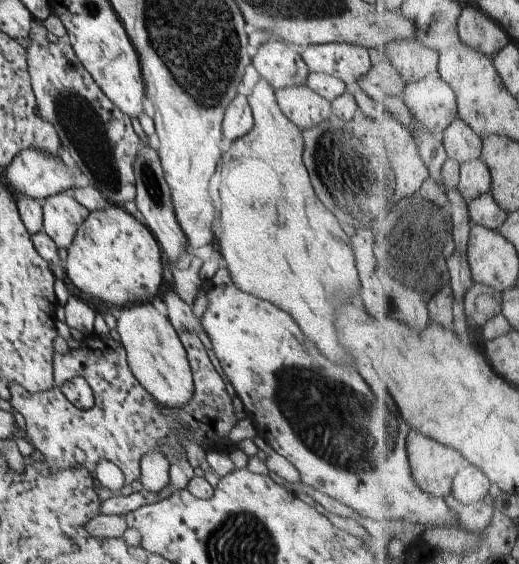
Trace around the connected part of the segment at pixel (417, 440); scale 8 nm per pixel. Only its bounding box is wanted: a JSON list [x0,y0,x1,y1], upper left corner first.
[410,430,471,497]

